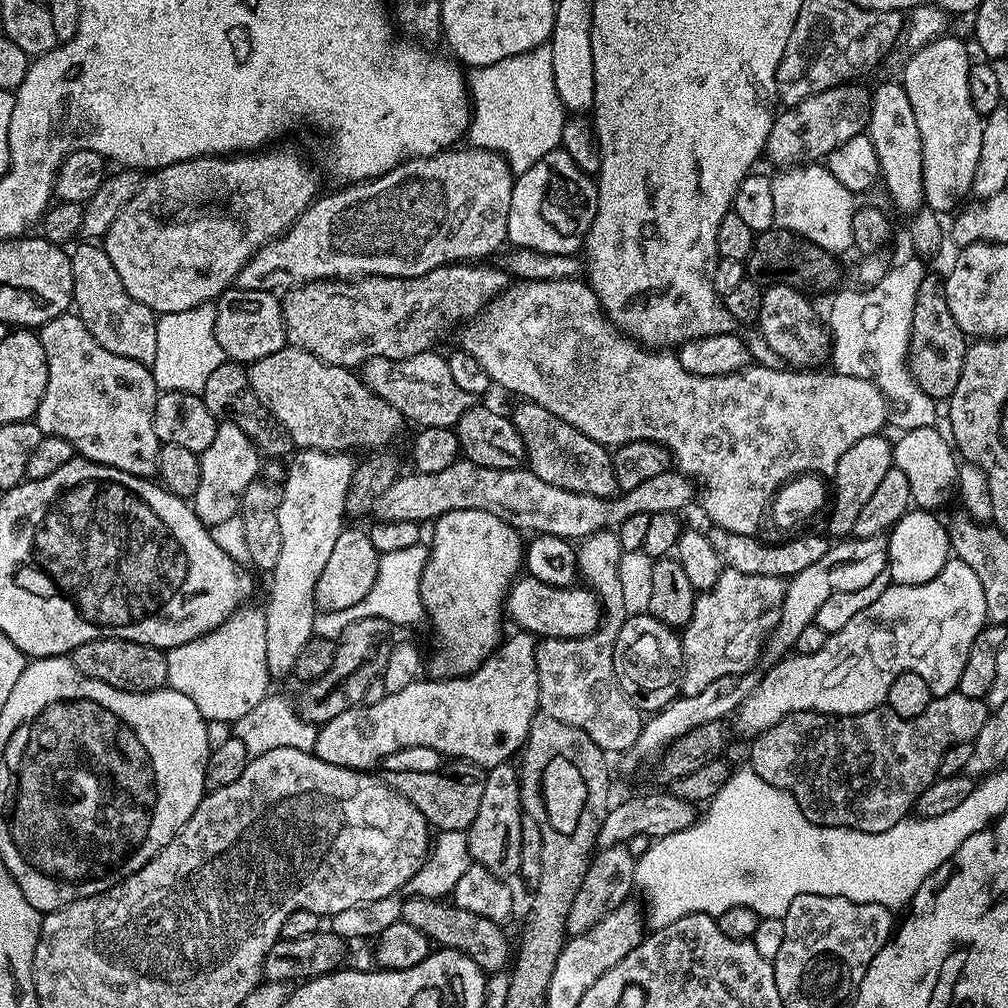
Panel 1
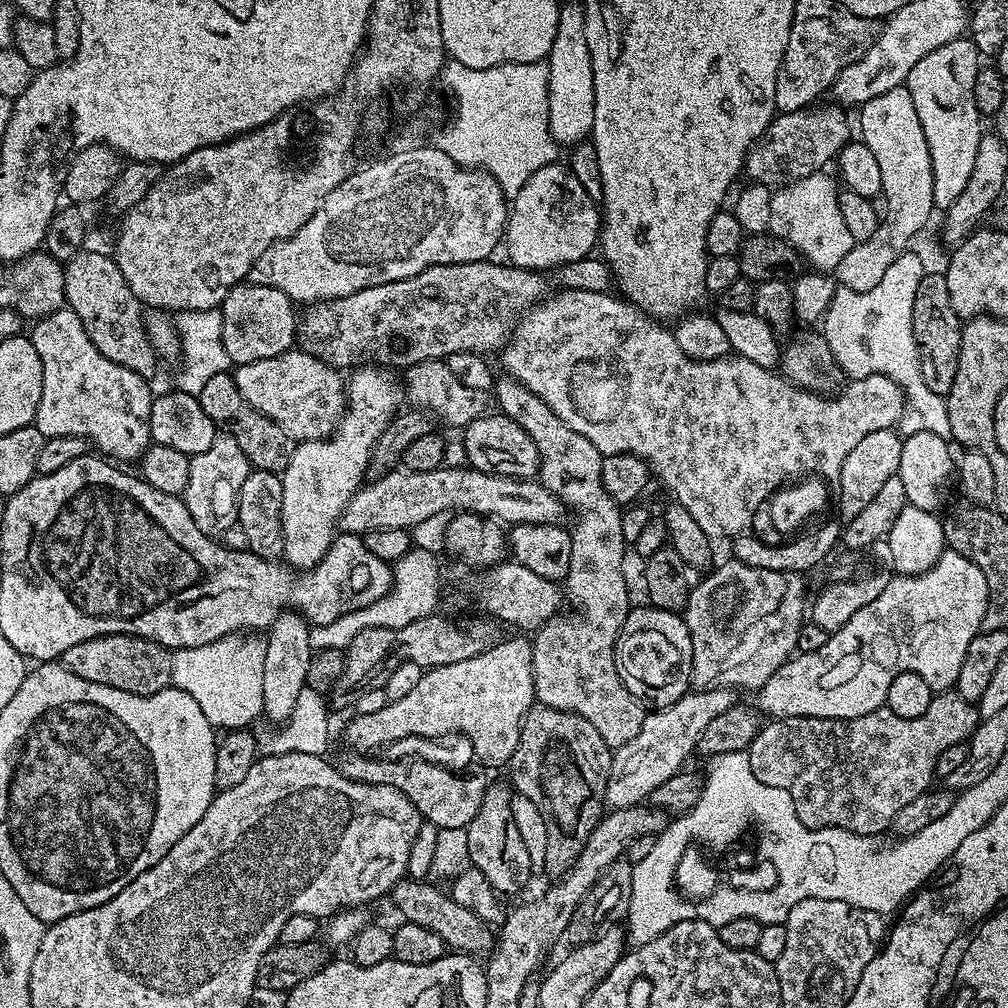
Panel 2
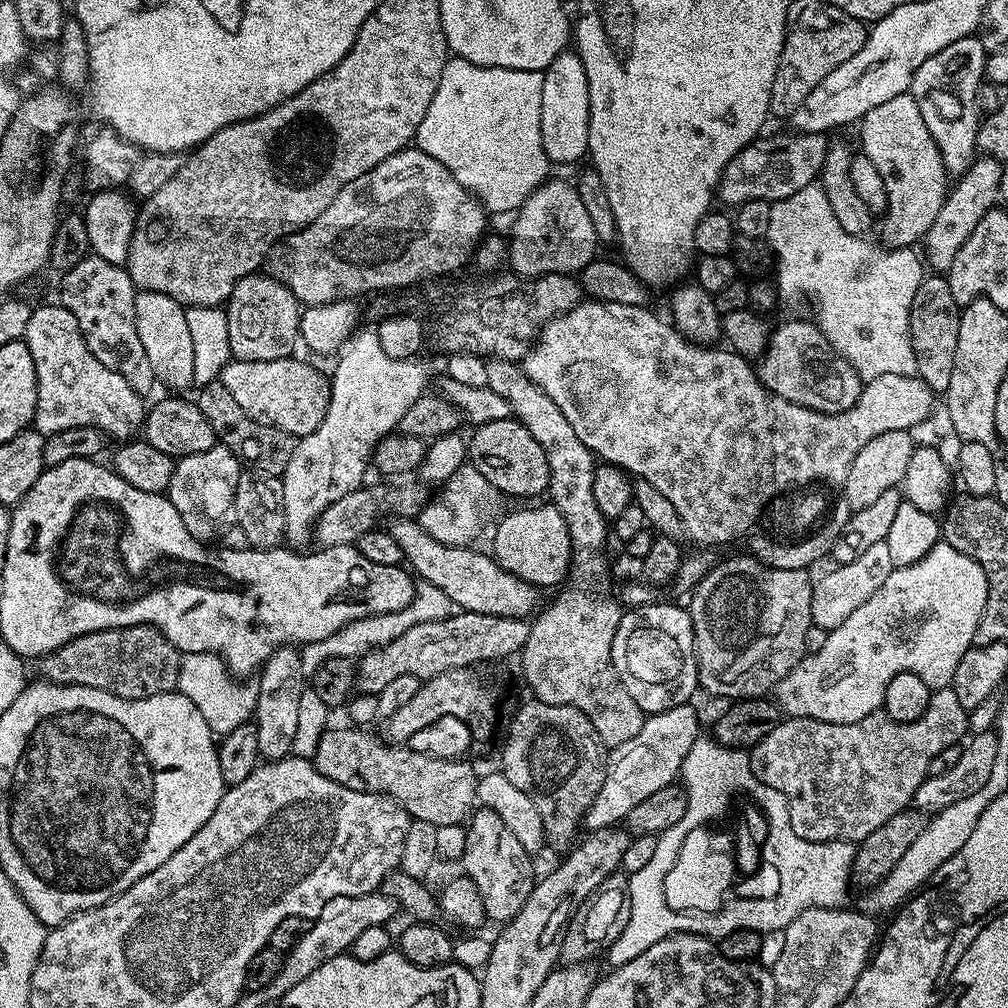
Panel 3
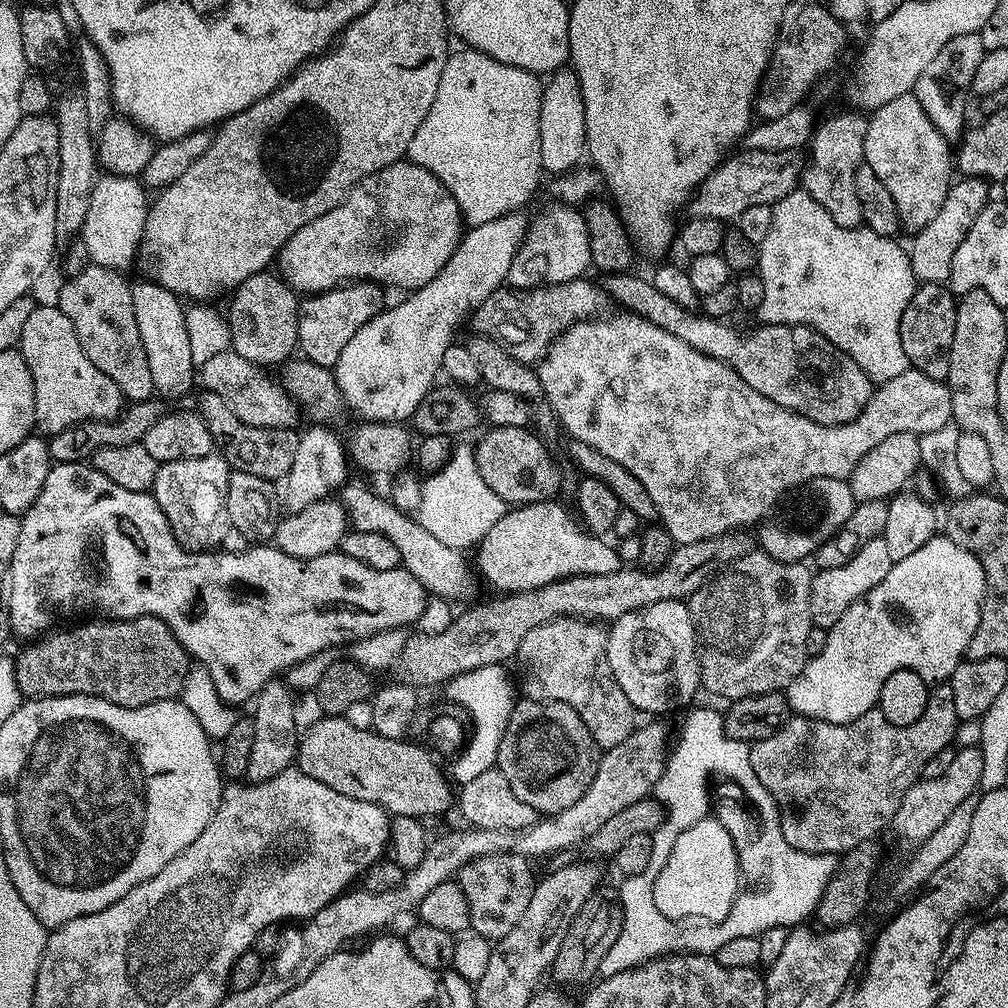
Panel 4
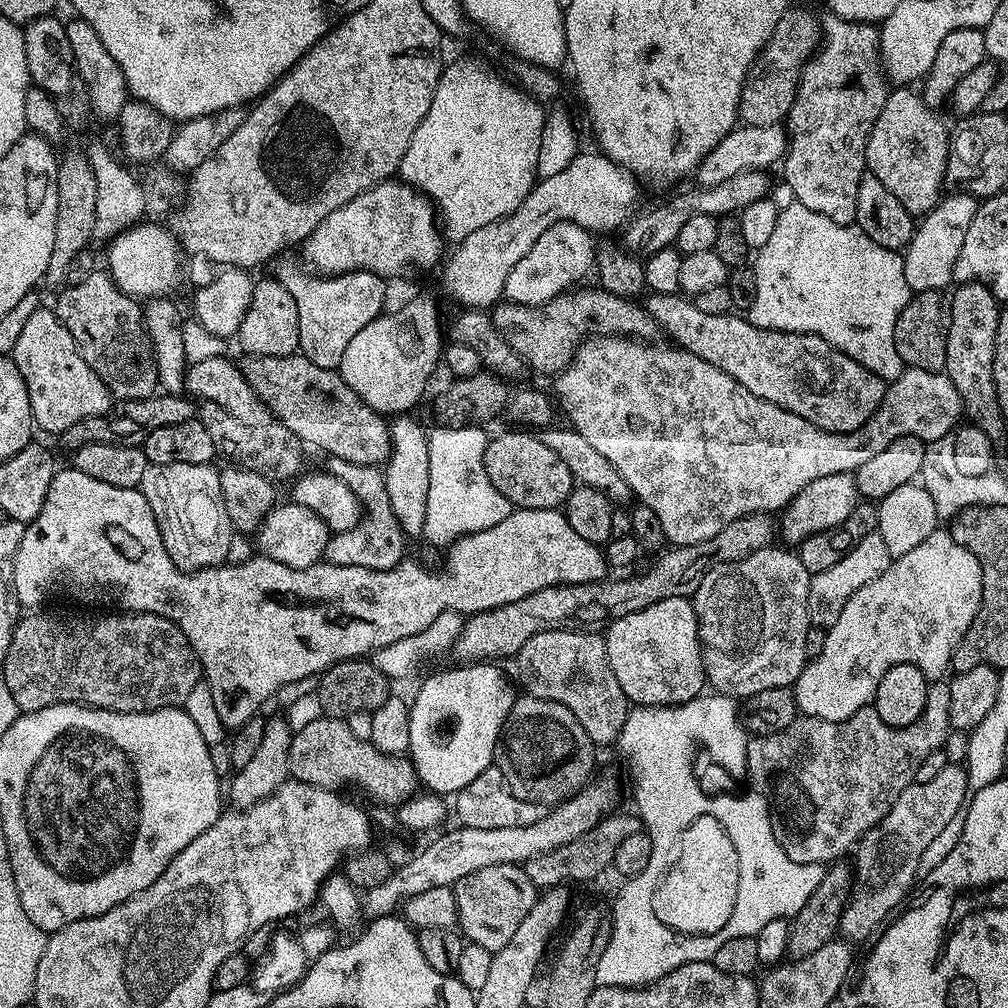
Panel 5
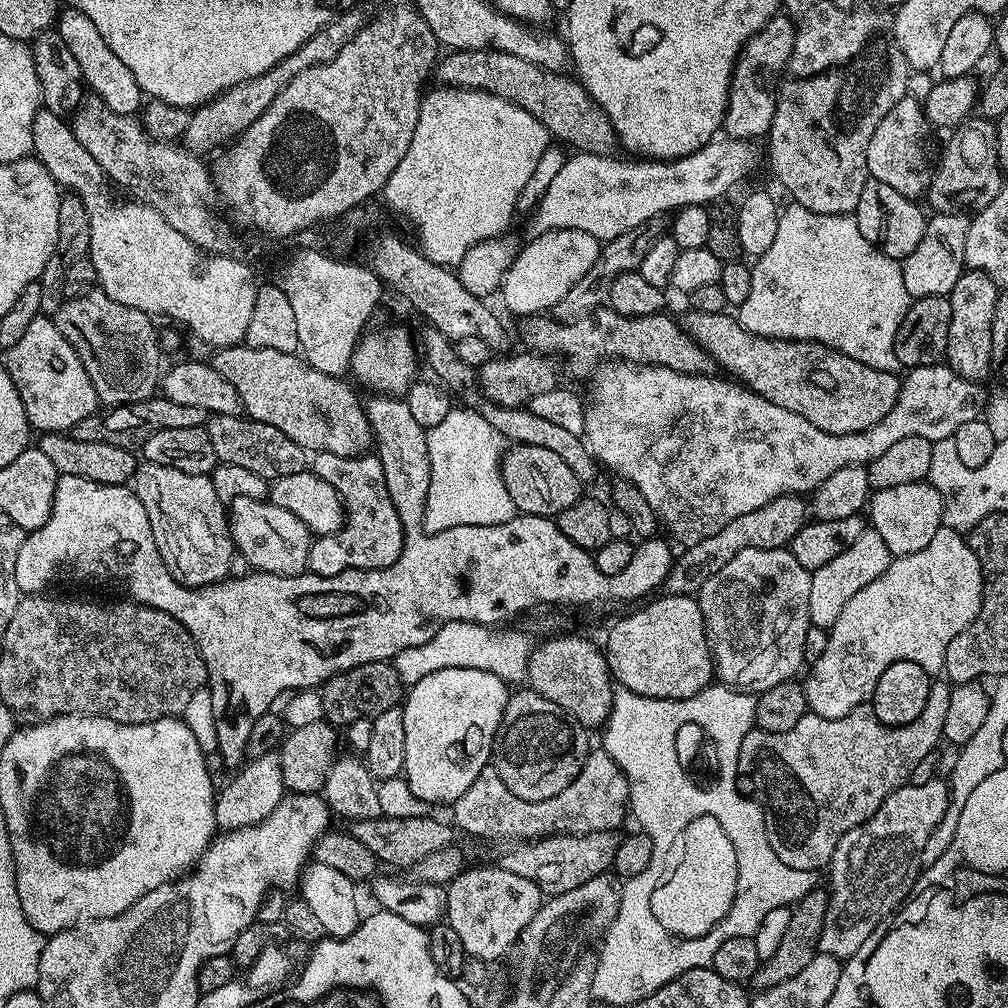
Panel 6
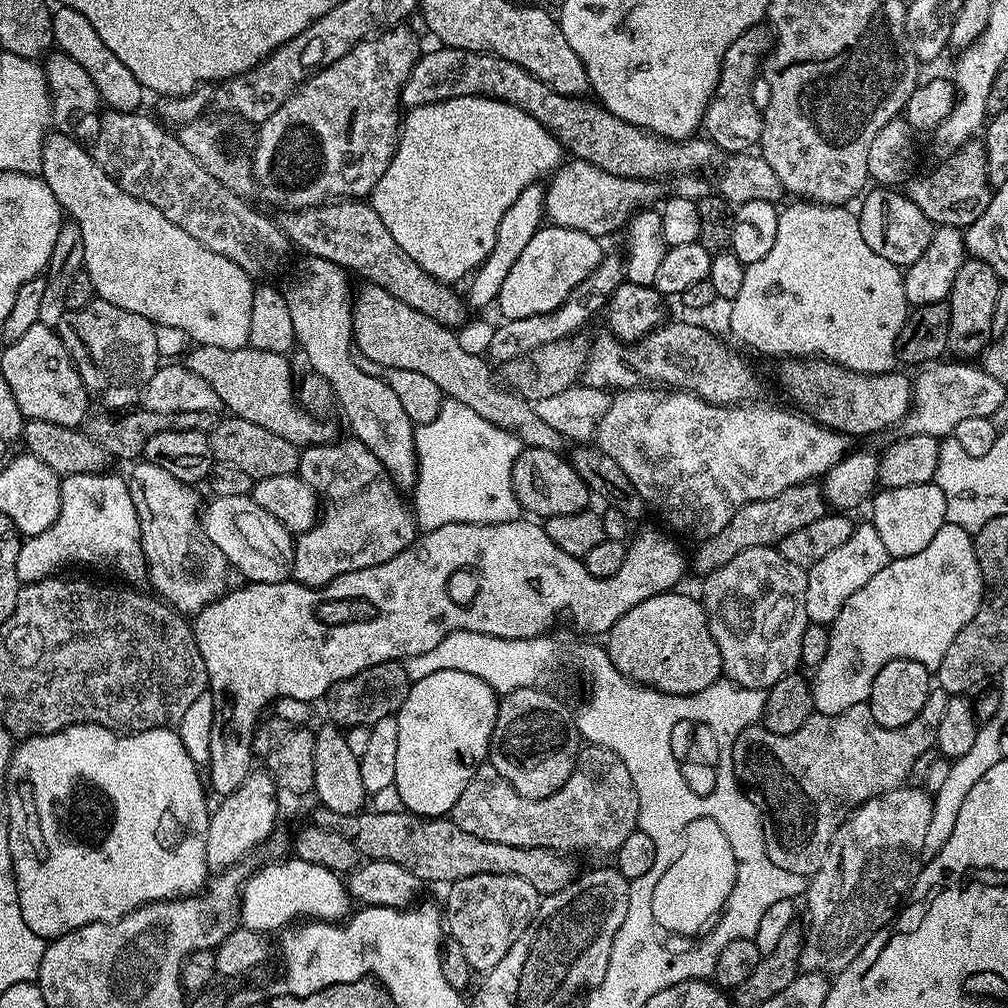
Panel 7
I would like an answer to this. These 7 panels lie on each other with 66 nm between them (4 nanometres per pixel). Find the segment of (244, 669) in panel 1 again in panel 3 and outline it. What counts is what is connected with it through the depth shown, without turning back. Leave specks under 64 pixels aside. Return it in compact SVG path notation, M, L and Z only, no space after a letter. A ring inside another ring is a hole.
M186 652L180 658L180 683L178 690L206 718L206 726L214 734L223 734L249 723L256 711L256 684L241 682L228 670L227 664L213 652Z

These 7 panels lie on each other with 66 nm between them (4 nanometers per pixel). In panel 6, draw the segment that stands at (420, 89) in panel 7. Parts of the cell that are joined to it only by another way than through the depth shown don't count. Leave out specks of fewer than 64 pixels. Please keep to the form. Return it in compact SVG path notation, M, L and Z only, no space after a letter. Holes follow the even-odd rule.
M498 50L449 51L441 55L435 63L434 80L446 88L469 88L475 92L488 92L491 96L502 98L538 118L548 132L549 137L556 136L561 145L573 144L576 152L589 152L599 156L611 156L618 148L618 137L610 118L590 98L590 94L580 85L579 79L564 72L548 72L526 62L523 58L514 58Z

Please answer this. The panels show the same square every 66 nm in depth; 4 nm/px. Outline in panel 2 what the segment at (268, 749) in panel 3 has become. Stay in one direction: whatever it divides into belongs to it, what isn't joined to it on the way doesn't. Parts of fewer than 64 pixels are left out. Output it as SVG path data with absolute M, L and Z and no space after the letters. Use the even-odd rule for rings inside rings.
M295 610L281 612L271 628L267 629L264 649L266 662L262 666L263 715L272 722L285 722L292 719L298 694L306 685L306 670L310 670L314 649L310 646L308 621Z

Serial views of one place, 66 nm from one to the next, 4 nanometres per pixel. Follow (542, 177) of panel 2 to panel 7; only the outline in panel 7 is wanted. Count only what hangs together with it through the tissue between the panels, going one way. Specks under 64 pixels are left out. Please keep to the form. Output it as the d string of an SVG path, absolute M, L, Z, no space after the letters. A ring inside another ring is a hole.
M542 226L530 238L530 242L522 249L522 255L518 257L518 262L510 266L510 274L506 274L506 282L502 282L498 309L500 308L501 317L504 320L514 318L530 318L538 314L553 312L571 294L576 286L584 278L590 275L600 261L604 259L605 249L600 249L601 241L597 237L586 234L582 230L570 230L569 228L558 228L555 226Z

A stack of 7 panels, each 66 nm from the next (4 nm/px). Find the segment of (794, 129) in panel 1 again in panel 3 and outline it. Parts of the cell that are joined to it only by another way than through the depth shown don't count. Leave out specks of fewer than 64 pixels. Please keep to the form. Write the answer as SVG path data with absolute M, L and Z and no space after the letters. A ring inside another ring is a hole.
M789 131L789 136L772 136L769 140L757 139L747 144L725 166L718 185L719 203L739 206L755 200L775 202L798 194L807 184L813 183L824 169L824 159L830 147L827 135L818 132Z

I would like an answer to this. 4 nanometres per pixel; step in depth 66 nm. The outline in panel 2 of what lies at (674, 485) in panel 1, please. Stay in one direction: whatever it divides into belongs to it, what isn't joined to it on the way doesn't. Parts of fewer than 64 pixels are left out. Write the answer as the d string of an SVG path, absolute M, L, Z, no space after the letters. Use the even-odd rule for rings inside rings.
M471 466L410 472L393 470L385 476L377 476L365 483L350 498L338 521L340 532L349 532L361 538L367 532L385 532L403 528L411 530L426 518L442 512L475 512L485 518L501 520L501 525L560 524L566 507L550 488L545 488L539 479L519 480L498 474L479 472Z

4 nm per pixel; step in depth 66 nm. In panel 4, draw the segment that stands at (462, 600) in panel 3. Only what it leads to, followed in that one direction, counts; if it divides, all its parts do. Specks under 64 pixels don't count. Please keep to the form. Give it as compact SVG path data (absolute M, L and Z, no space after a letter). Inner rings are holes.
M355 482L342 487L340 501L348 511L349 525L353 531L382 534L390 542L394 542L402 567L414 574L414 578L418 578L425 592L449 602L473 599L471 596L476 592L476 584L472 581L474 568L473 565L472 568L468 565L468 560L464 557L467 555L461 549L438 542L438 538L434 538L434 534L430 534L415 515L398 510L389 499L379 498L376 493Z

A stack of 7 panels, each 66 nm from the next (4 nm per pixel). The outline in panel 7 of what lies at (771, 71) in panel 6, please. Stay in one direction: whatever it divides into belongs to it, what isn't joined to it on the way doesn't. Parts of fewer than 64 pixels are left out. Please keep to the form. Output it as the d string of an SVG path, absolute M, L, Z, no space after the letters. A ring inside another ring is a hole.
M757 26L746 30L734 42L730 42L730 50L722 58L722 70L718 74L718 86L708 103L702 125L707 139L716 145L724 154L744 154L755 149L762 134L762 108L752 97L752 83L758 80L762 68L762 58L772 51L774 36L767 27Z

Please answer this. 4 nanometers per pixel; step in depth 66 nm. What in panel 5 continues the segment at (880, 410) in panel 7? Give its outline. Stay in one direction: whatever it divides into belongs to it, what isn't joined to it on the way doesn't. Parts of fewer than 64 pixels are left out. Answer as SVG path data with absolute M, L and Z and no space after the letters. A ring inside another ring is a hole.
M675 292L645 295L642 306L654 318L657 329L673 339L675 347L702 358L702 362L710 362L710 366L718 366L722 374L730 374L734 382L742 382L750 394L758 394L758 398L766 398L766 402L774 402L774 406L782 406L782 410L790 410L790 414L798 414L798 418L806 418L806 422L827 432L858 430L878 410L884 397L886 381L883 378L854 362L854 358L842 350L830 346L821 336L766 330L754 326L740 314L705 314L689 297Z

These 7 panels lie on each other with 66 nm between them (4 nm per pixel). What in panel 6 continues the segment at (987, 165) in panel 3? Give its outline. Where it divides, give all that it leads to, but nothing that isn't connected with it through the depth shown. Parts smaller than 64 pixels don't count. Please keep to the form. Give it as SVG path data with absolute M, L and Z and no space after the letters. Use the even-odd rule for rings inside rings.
M932 214L927 217L928 225L922 234L922 242L918 242L918 250L914 250L914 254L910 254L902 262L902 282L906 285L906 294L912 299L930 298L931 296L948 296L954 290L954 282L958 282L958 278L966 271L964 259L966 258L966 234L968 233L969 217L964 214Z

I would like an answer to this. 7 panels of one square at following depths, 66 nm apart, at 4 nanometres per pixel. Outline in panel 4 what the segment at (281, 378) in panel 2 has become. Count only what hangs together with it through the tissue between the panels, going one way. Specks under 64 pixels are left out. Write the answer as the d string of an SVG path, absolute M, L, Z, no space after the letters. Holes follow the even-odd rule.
M227 351L215 354L208 362L198 368L198 380L203 391L218 394L242 422L255 428L286 428L295 425L298 405L284 389L281 381L274 375L267 376L261 365L242 358L237 352Z

